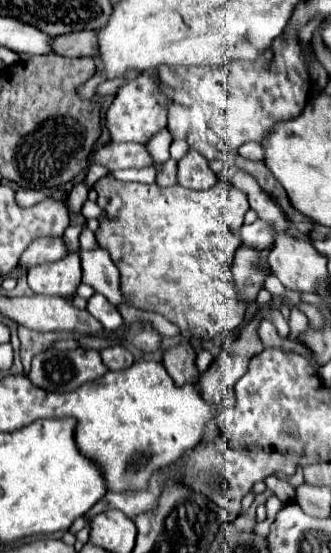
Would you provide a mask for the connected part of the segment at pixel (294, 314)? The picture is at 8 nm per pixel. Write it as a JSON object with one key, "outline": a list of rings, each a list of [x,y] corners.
{"outline":[[[295,305],[291,308],[289,319],[290,333],[288,338],[292,341],[298,342],[298,338],[303,331],[308,327],[308,319],[306,315],[300,311],[299,306]]]}

